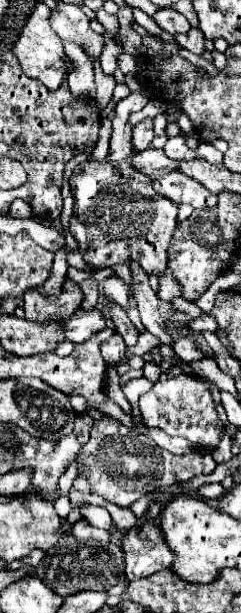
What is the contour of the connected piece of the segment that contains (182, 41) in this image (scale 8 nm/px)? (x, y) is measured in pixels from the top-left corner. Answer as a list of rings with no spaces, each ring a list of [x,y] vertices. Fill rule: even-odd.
[[[191,28],[189,32],[179,34],[177,44],[181,48],[187,48],[187,50],[195,52],[195,54],[203,54],[205,52],[205,36],[203,36],[203,32],[199,28]]]

